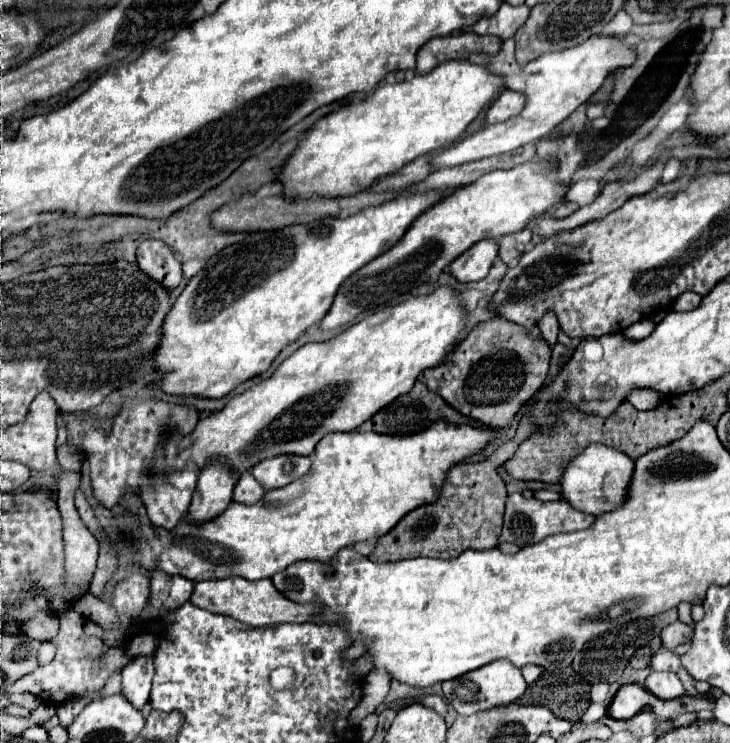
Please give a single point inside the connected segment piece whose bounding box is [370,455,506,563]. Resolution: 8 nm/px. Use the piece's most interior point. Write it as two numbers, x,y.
468,514

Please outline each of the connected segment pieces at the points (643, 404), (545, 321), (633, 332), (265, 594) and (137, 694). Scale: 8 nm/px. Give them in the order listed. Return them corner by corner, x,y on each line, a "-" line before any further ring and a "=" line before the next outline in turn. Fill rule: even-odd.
632,389
632,393
628,395
628,403
632,403
636,409
640,411
648,411
648,409
654,409
658,403
660,403
662,395
654,389
=
546,311
544,317
540,319
538,327
540,327
540,331
542,331
542,337
544,337
550,345
554,345
554,343
556,343
556,335
558,335
558,331
560,331
556,315
554,315
552,311
=
646,319
646,321
638,321
636,325
628,327
628,329
624,331
624,335
626,335
628,339
646,339
654,329
656,329
656,323
650,321
650,319
=
228,577
228,579
200,581
196,583
190,601
200,609
206,609
218,615
230,615
250,627
266,627
266,625
278,625
278,623
304,623
310,619
312,613
318,611
316,605
298,605
298,603
288,601
272,585
270,579
248,581
242,577
=
152,655
134,657
134,661
122,669
122,695
134,709
142,709
148,703
152,675

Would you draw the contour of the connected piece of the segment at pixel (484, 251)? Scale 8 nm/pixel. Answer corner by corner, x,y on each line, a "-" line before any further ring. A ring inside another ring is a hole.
482,239
452,261
452,275
460,283
480,281
488,275
494,259
498,257
498,245
494,239

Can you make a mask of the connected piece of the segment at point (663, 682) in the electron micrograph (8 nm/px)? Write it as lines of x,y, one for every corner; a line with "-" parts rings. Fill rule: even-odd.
652,671
646,679
646,689
660,699
676,699
680,695
686,695
686,689
676,673

